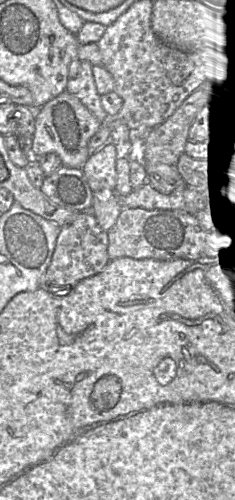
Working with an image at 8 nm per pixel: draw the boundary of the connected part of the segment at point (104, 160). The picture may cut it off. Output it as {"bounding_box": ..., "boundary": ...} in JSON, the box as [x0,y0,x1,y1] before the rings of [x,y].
{"bounding_box":[82,143,121,200],"boundary":[[[106,143],[89,155],[82,166],[83,175],[97,200],[107,200],[108,194],[115,194],[116,160],[121,155],[119,147]]]}

